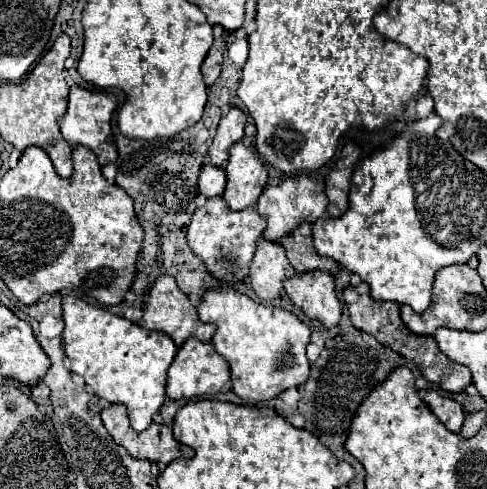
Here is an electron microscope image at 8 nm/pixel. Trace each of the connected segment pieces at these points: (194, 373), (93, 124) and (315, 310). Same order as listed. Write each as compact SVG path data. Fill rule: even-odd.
M188 338L178 354L174 356L172 366L168 368L168 386L166 386L166 396L172 400L182 400L182 398L196 398L196 396L214 396L220 390L224 390L230 382L230 370L226 360L214 350L210 342L202 342L196 338Z
M72 86L68 96L68 110L60 120L60 132L70 144L82 144L90 148L98 156L98 162L102 166L110 164L118 156L114 136L112 136L112 126L110 126L114 110L116 110L116 96L112 92L92 92L80 86Z
M322 270L302 272L286 280L284 292L308 318L322 322L326 328L338 324L342 306L334 292L334 276Z

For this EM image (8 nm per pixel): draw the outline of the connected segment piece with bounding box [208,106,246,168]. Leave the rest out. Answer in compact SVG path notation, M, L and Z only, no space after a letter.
M232 106L222 116L222 120L218 124L218 132L208 148L208 154L210 154L210 160L214 166L218 166L218 168L226 166L228 150L244 136L244 126L246 126L246 114L240 108Z

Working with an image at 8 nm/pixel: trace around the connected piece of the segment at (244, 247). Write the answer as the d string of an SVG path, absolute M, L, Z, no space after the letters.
M218 196L206 200L204 206L196 208L186 238L194 254L206 262L206 268L214 278L226 282L226 286L236 286L248 278L256 242L262 236L264 228L266 228L266 220L254 208L244 208L240 212L234 212L228 208L226 200Z

